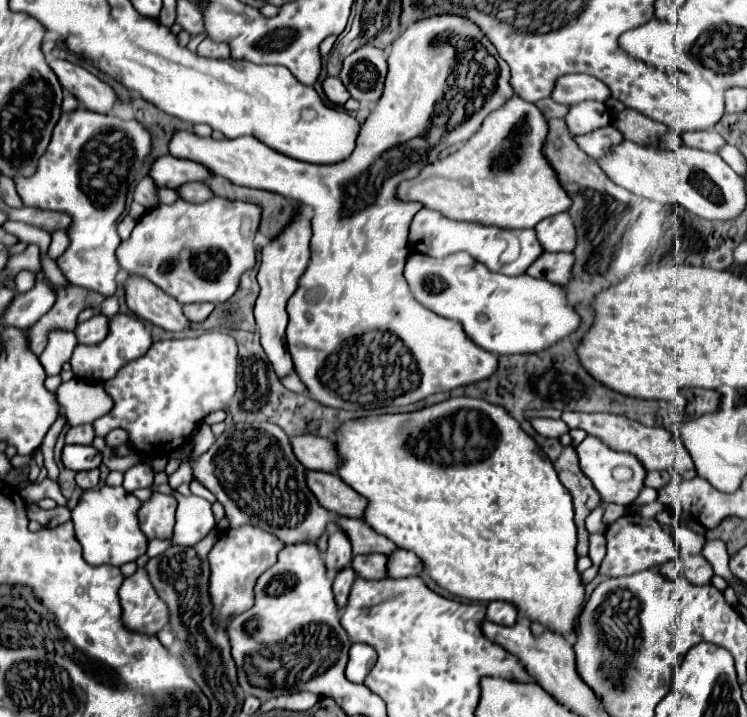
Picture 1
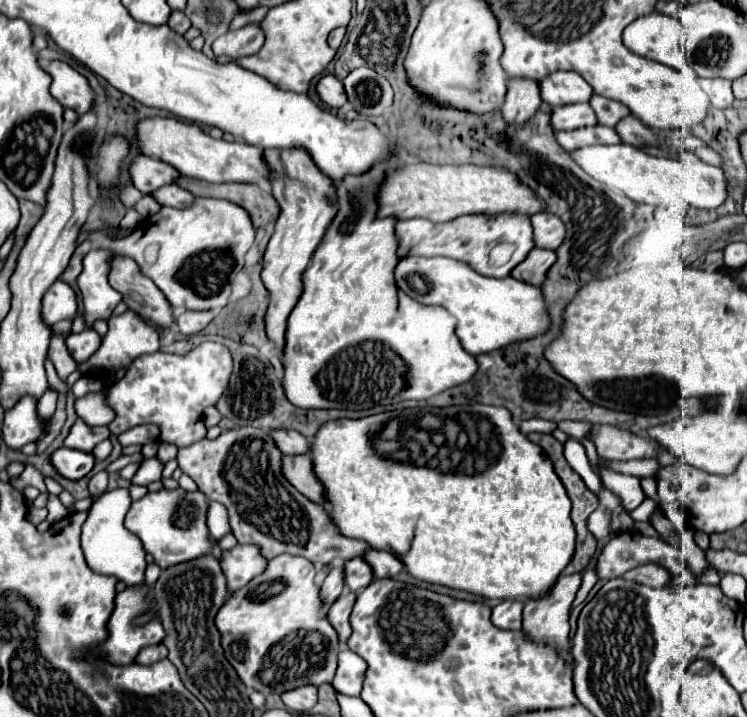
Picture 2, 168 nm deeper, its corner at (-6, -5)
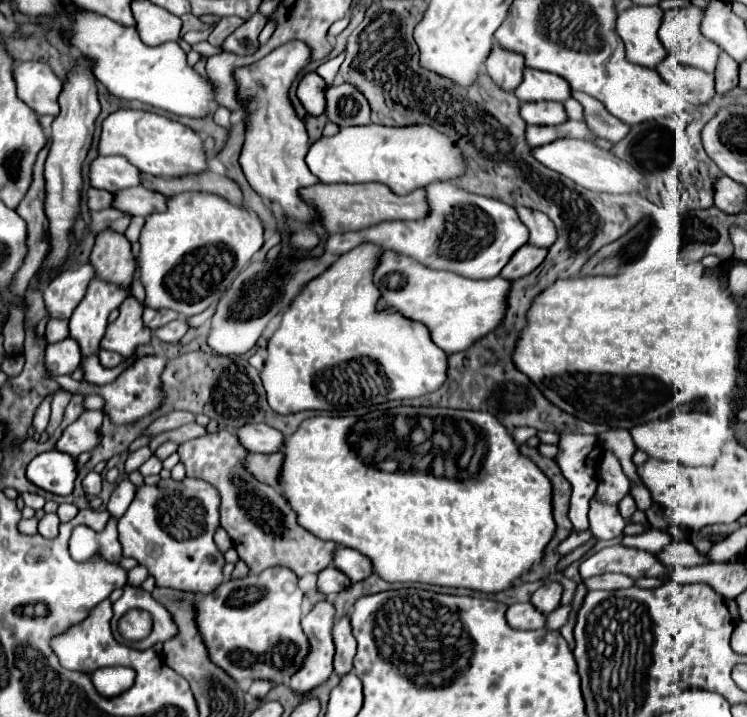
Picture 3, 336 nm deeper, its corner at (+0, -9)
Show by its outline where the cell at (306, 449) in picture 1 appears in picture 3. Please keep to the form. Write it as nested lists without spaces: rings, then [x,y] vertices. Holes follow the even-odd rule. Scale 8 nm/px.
[[[266,424],[240,426],[240,430],[236,430],[236,436],[240,438],[240,444],[248,452],[264,452],[264,454],[278,452],[284,442],[284,436]]]

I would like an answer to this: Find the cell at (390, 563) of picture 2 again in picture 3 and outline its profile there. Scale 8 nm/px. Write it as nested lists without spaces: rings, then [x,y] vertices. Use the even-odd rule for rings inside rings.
[[[336,548],[334,562],[332,562],[340,572],[344,572],[352,582],[360,582],[372,574],[372,564],[366,556],[352,548]]]

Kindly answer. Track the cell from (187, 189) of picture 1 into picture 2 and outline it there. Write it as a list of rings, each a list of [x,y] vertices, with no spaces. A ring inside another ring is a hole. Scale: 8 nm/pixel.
[[[162,186],[160,190],[152,192],[152,196],[162,204],[162,206],[172,206],[172,208],[186,208],[192,206],[194,196],[188,190],[182,190],[180,186]]]

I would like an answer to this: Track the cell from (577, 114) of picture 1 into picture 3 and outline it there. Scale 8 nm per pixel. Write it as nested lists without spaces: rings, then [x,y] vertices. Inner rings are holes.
[[[520,102],[520,116],[526,124],[556,126],[568,120],[564,108],[558,102]]]

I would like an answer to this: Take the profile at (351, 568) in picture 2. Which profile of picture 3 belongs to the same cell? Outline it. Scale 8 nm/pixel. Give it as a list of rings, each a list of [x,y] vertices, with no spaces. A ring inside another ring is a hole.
[[[328,566],[318,574],[318,590],[326,596],[344,590],[348,584],[350,584],[350,580],[334,566]]]

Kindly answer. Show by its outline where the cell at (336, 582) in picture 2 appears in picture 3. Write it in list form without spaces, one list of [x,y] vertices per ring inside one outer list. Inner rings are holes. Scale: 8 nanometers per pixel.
[[[330,600],[318,602],[310,614],[302,618],[302,630],[308,636],[308,658],[304,658],[304,666],[290,678],[290,688],[306,694],[332,674],[332,626],[334,626],[334,606]]]

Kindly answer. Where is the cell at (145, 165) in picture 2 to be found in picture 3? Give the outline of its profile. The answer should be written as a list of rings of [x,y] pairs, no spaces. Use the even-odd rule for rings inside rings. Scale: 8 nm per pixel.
[[[98,156],[90,164],[90,186],[102,188],[108,192],[118,192],[130,186],[140,184],[140,172],[136,166],[124,162],[124,158],[116,156]]]

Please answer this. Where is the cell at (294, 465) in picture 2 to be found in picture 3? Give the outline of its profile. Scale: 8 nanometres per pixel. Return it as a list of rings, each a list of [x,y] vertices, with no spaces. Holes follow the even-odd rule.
[[[272,452],[272,454],[250,454],[244,458],[244,468],[252,472],[252,476],[272,488],[278,490],[278,476],[280,476],[280,464],[282,464],[284,454],[282,452]]]

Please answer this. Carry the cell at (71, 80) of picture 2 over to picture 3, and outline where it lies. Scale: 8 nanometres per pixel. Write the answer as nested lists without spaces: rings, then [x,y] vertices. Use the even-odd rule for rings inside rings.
[[[22,62],[14,66],[16,94],[36,114],[58,116],[58,94],[62,80],[42,62]]]

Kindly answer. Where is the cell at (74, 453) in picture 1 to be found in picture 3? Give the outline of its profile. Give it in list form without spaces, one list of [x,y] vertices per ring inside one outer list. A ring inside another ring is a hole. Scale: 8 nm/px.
[[[58,450],[38,454],[26,468],[26,478],[34,486],[58,496],[72,494],[76,474],[76,462],[72,456]]]

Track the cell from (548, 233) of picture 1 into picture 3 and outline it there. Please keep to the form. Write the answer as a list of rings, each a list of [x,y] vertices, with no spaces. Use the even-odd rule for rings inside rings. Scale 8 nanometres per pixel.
[[[516,206],[516,212],[520,216],[520,220],[526,224],[526,228],[530,230],[530,244],[532,246],[542,246],[542,248],[550,248],[552,242],[556,240],[556,228],[554,224],[536,210],[528,210],[524,206]]]

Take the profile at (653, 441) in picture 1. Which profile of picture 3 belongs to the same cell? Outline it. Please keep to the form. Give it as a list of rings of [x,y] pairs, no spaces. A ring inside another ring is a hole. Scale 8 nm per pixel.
[[[604,452],[600,470],[604,470],[604,478],[598,482],[598,490],[596,490],[594,498],[616,506],[630,492],[630,480],[622,472],[622,466],[612,452]]]

